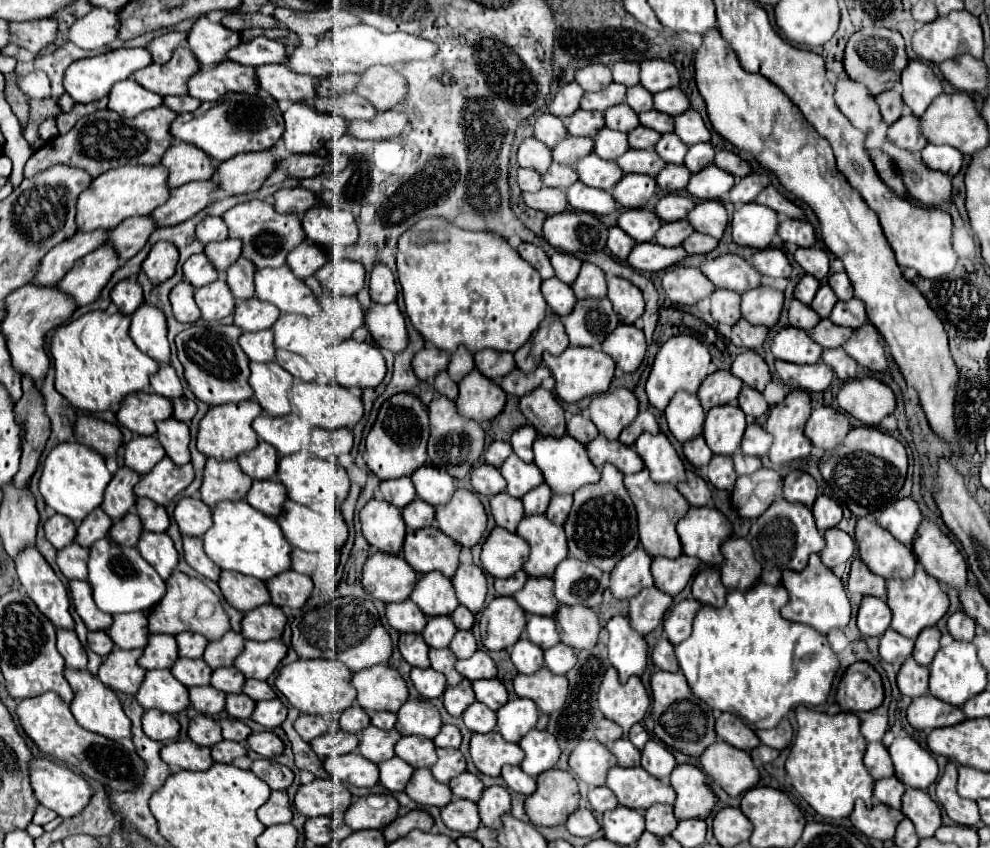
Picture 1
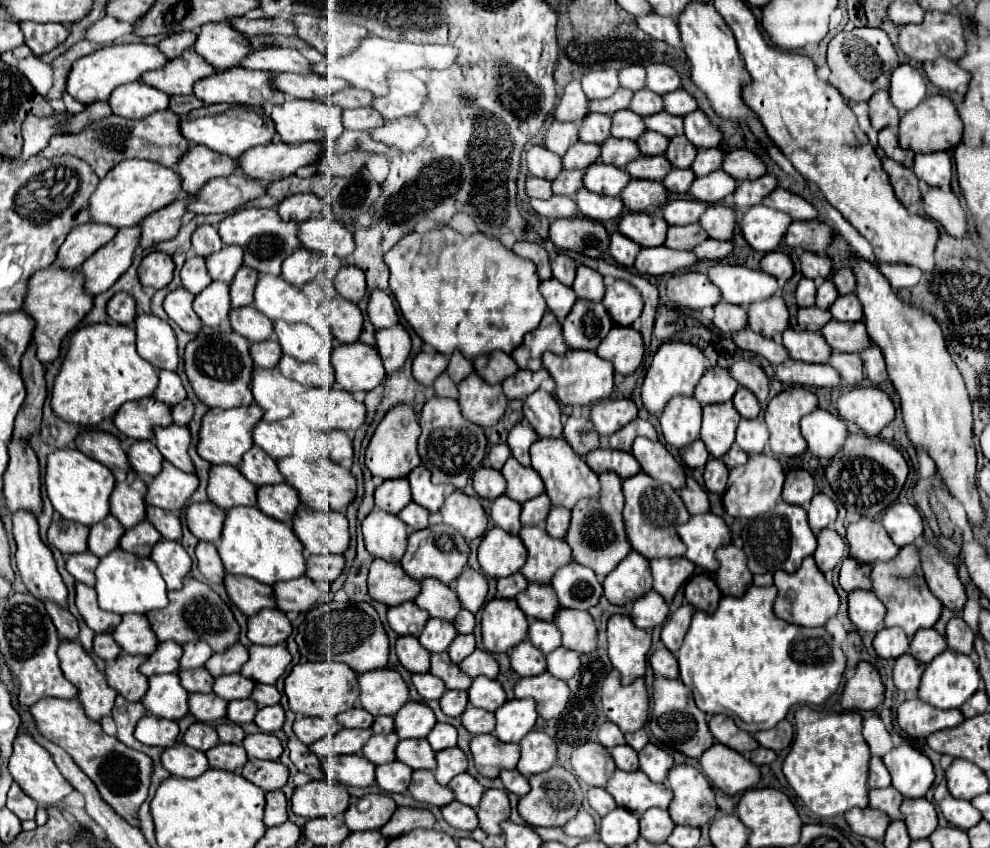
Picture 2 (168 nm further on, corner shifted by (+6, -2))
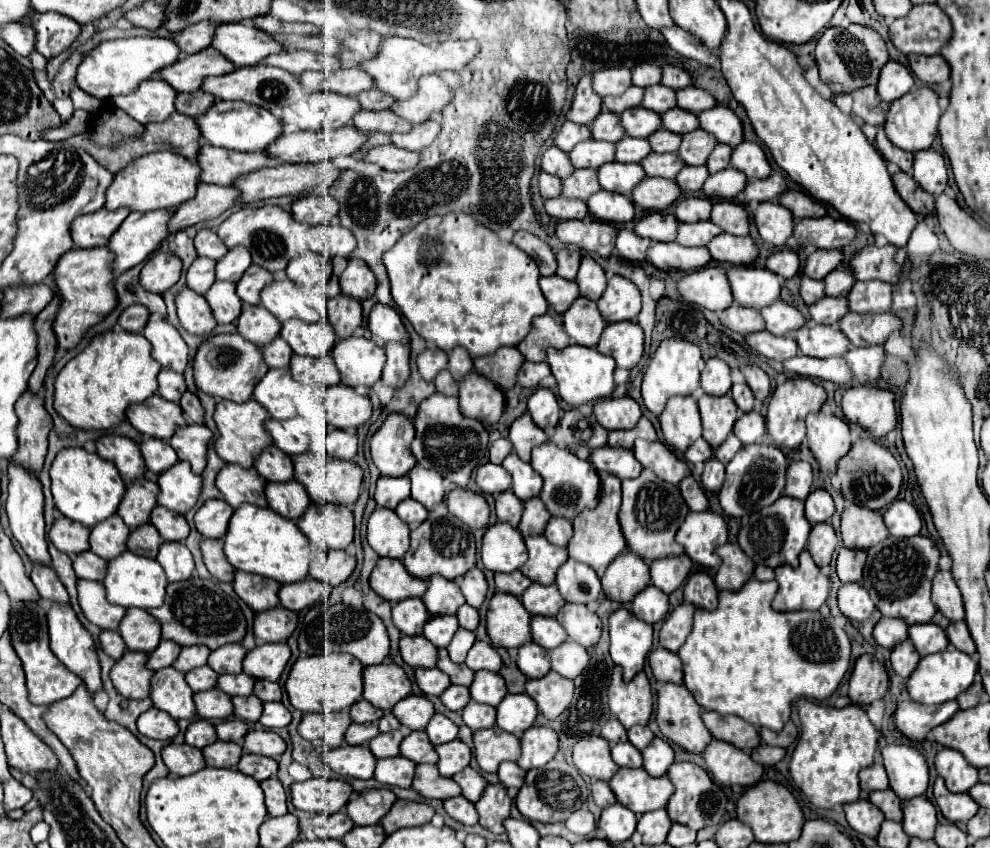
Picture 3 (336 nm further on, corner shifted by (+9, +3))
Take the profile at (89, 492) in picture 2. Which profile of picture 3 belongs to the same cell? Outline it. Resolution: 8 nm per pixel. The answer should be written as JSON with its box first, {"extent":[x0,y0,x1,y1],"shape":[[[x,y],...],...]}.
{"extent":[50,448,126,528],"shape":[[[64,448],[62,452],[58,452],[50,468],[50,478],[52,478],[52,494],[56,508],[66,518],[80,522],[88,528],[114,516],[126,492],[118,468],[112,462],[100,458],[98,454],[86,452],[84,448]]]}

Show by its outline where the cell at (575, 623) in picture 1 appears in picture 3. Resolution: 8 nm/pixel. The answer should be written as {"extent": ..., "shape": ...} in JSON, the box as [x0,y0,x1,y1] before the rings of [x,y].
{"extent":[556,604,602,648],"shape":[[[564,604],[556,620],[564,626],[568,636],[584,648],[592,648],[602,634],[602,622],[594,610],[584,604]]]}

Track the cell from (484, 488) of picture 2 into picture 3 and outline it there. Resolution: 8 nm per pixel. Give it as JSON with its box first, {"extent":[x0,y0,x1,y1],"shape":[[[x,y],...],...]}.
{"extent":[476,462,512,494],"shape":[[[488,462],[488,464],[482,464],[478,468],[476,484],[478,484],[478,488],[484,494],[500,494],[500,492],[510,488],[512,478],[510,478],[510,474],[502,466],[496,466],[496,464]]]}

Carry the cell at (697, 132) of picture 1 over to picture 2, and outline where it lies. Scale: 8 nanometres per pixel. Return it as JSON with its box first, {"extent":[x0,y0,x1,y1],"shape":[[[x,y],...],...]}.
{"extent":[683,111,721,147],"shape":[[[693,111],[683,117],[685,121],[685,137],[695,145],[695,147],[717,147],[721,141],[719,131],[709,123],[705,113]]]}

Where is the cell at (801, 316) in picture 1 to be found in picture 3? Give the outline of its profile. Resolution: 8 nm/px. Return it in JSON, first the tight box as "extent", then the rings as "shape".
{"extent":[810,298,850,326],"shape":[[[824,298],[810,306],[810,316],[818,324],[826,326],[838,326],[840,318],[844,318],[850,312],[846,298]]]}

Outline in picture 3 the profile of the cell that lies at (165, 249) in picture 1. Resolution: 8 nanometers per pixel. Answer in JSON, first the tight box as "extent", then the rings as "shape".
{"extent":[140,252,182,294],"shape":[[[156,252],[144,264],[144,268],[140,272],[140,284],[148,292],[162,294],[180,280],[180,272],[182,272],[182,260],[178,256]]]}

